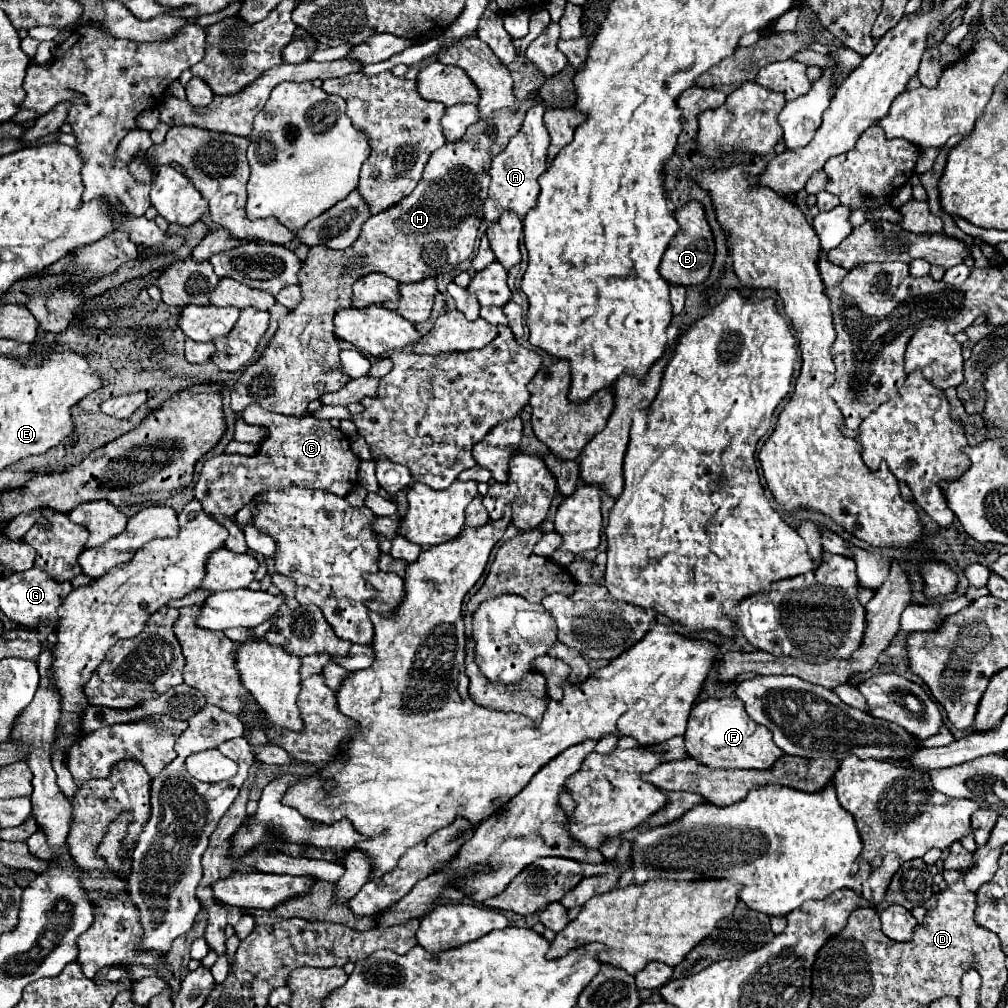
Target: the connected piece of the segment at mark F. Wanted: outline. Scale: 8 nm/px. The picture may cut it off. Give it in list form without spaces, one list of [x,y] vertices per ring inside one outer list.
[[[737,697],[705,699],[695,703],[687,723],[685,747],[693,759],[711,769],[769,769],[783,755],[775,745],[771,731],[765,725],[755,723],[747,715],[743,701]]]

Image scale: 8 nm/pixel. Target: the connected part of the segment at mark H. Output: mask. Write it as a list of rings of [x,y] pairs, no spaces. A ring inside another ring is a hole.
[[[529,95],[525,107],[517,111],[497,111],[493,119],[479,119],[455,143],[437,149],[411,195],[397,205],[365,221],[361,237],[349,249],[327,249],[315,245],[299,271],[303,299],[287,317],[279,319],[279,329],[257,363],[249,365],[231,389],[231,409],[243,413],[249,405],[259,405],[271,413],[303,417],[313,399],[341,389],[349,377],[339,365],[339,345],[333,333],[337,309],[352,307],[352,287],[359,277],[383,273],[397,283],[417,283],[425,277],[451,273],[467,261],[475,247],[475,237],[483,221],[483,205],[489,191],[489,165],[509,139],[521,129],[525,111],[539,101]]]

